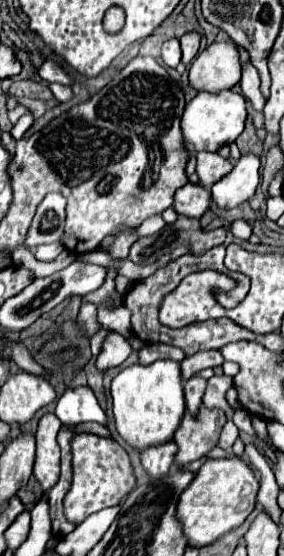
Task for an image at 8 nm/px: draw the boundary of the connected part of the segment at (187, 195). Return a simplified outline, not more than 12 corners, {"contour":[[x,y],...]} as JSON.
{"contour":[[199,184],[175,192],[173,208],[187,218],[201,218],[211,194]]}

